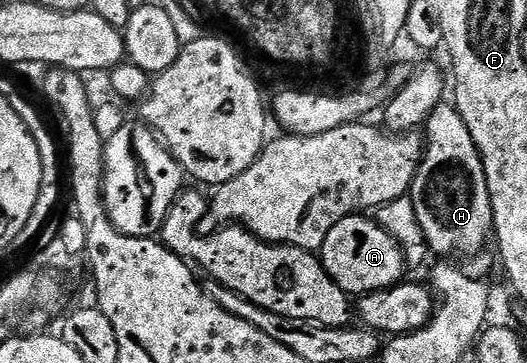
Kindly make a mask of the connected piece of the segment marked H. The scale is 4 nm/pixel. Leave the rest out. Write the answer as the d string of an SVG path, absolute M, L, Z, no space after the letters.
M442 103L435 109L434 112L428 116L426 122L426 130L428 129L428 137L426 133L426 148L424 156L420 159L420 166L418 171L414 175L414 183L410 190L410 198L413 201L414 213L417 215L418 226L422 229L422 235L425 236L427 246L433 254L441 253L441 258L444 259L460 259L456 257L472 257L475 253L480 253L484 249L484 244L489 244L490 238L493 236L494 230L492 228L492 204L490 203L490 187L486 183L486 171L484 170L484 164L480 158L480 152L478 147L474 143L474 139L470 135L470 131L466 127L466 123L462 119L462 115L457 111L455 104Z

